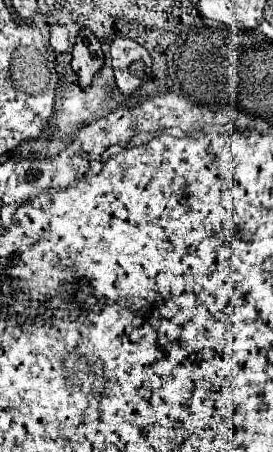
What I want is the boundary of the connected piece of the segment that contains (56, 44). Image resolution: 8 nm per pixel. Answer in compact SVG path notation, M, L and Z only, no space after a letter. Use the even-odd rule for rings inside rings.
M59 24L51 26L51 48L55 52L67 52L69 48L69 40L67 40L67 30Z

